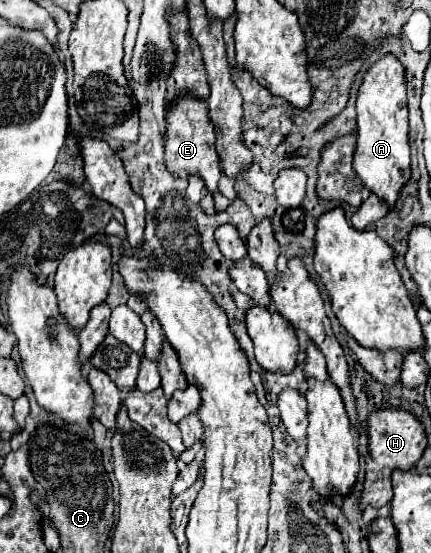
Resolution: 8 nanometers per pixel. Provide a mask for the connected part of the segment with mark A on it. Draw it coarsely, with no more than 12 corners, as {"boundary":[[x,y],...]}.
{"boundary":[[375,61],[357,91],[353,169],[393,207],[409,179],[405,73]]}

